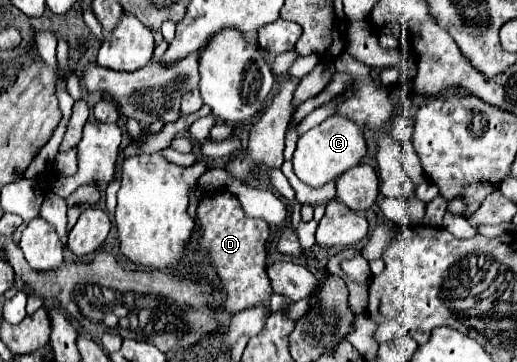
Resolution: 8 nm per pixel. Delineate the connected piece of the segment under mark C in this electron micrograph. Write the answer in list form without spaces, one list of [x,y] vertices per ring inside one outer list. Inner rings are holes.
[[[332,115],[320,125],[312,127],[308,133],[300,135],[296,151],[294,151],[294,173],[300,181],[304,181],[310,187],[322,187],[328,181],[334,181],[338,175],[342,175],[346,169],[358,165],[358,161],[366,153],[366,141],[362,135],[362,129],[340,115]]]

